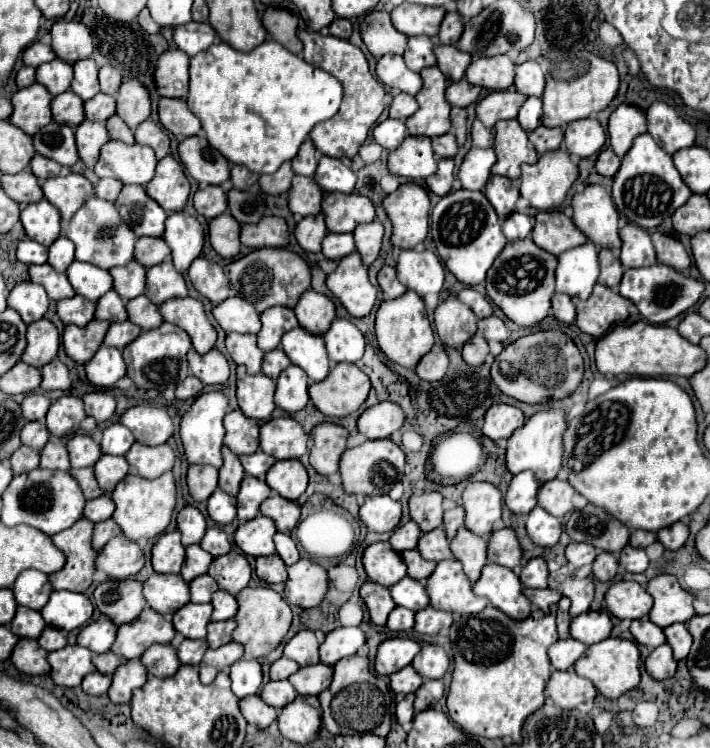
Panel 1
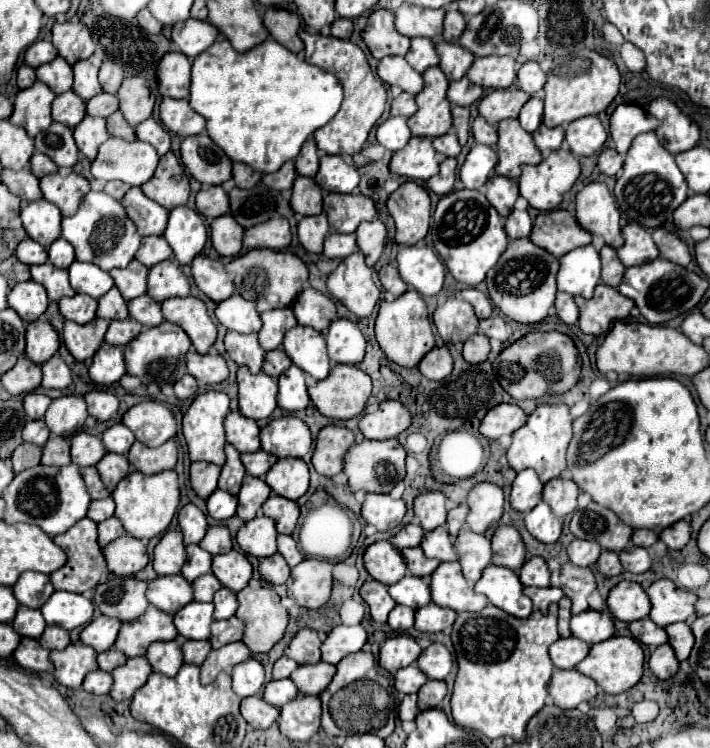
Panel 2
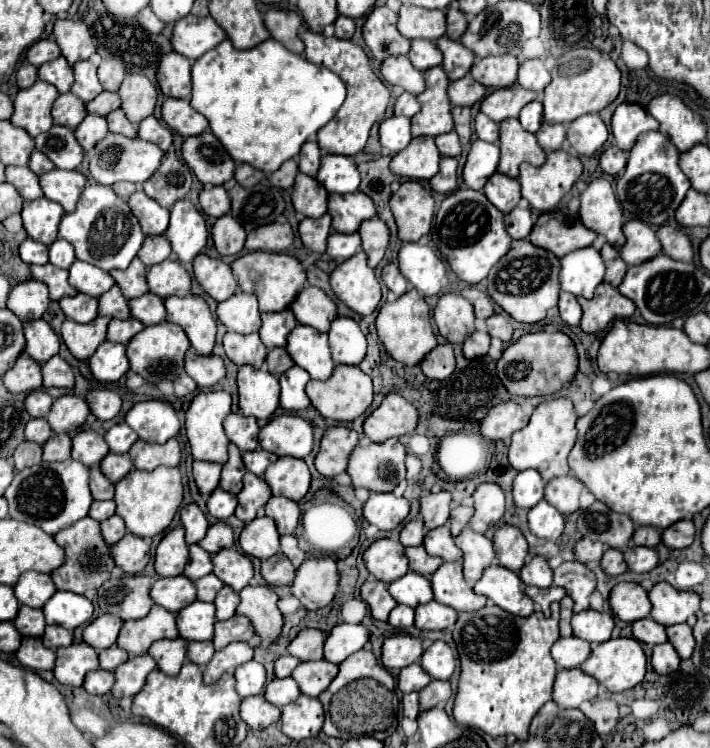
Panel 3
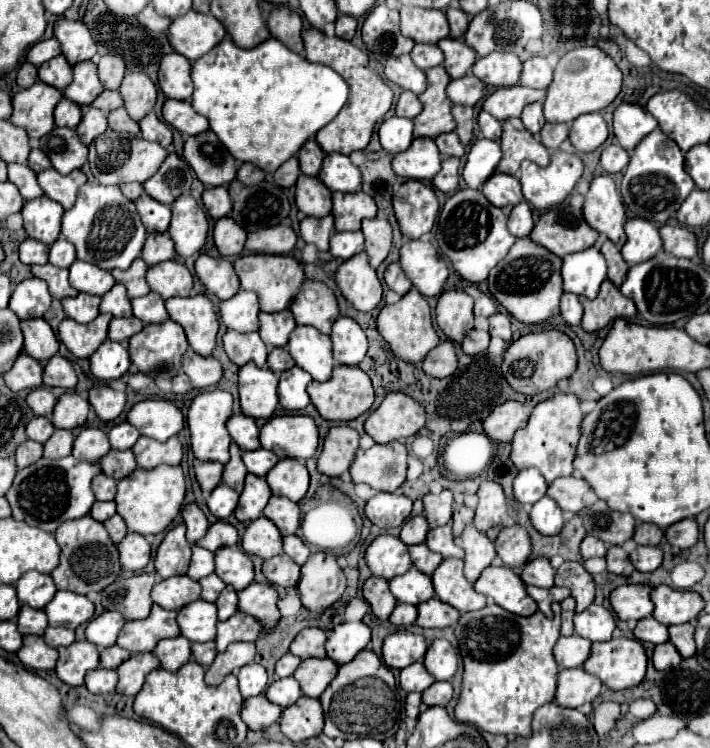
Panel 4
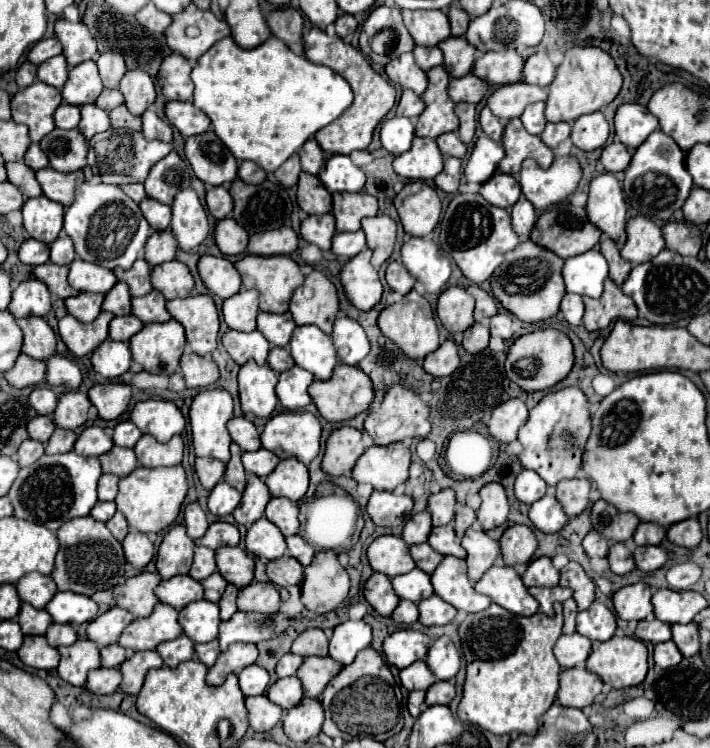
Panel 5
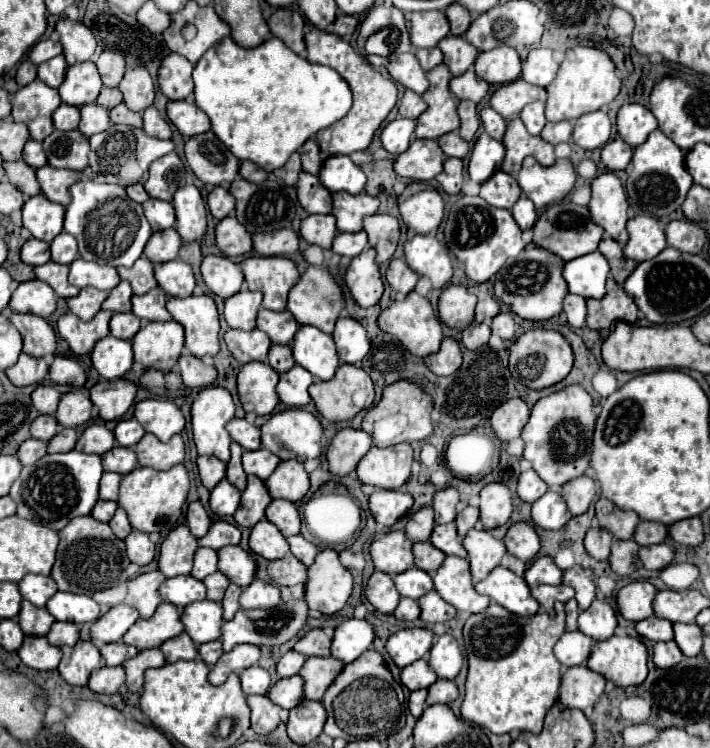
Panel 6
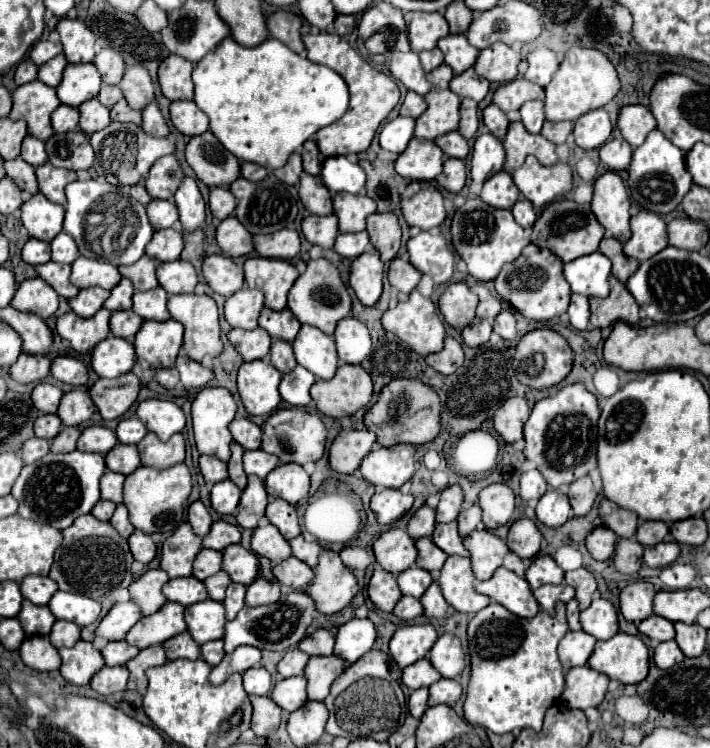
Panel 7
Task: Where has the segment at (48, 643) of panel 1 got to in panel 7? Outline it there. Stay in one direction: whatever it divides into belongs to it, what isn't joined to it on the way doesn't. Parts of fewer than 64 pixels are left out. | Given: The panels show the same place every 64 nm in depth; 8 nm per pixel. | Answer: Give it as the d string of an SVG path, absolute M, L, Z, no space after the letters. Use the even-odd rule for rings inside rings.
M58 620L58 622L52 626L50 642L52 642L56 648L62 648L62 646L74 646L76 640L80 640L80 628L78 628L74 622Z

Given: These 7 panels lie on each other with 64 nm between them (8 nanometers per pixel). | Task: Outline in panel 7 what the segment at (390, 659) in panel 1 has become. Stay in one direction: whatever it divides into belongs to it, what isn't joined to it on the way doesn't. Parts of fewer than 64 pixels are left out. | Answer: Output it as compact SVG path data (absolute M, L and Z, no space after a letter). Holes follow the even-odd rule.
M432 624L402 626L394 632L390 640L390 654L400 668L406 668L412 662L424 658L426 652L430 652L436 638L438 634Z

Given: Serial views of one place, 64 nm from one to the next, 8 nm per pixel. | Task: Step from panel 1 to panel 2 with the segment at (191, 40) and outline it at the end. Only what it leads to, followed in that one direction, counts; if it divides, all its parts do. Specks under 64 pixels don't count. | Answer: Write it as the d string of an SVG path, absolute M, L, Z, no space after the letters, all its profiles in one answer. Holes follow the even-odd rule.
M188 18L186 22L178 22L172 28L172 42L180 48L188 58L196 58L208 46L212 46L218 38L218 30L206 20Z

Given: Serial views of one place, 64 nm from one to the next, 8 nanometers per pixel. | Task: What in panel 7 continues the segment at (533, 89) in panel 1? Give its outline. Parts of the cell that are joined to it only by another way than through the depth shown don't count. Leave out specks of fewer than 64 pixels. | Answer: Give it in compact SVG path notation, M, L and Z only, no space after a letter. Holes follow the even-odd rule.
M548 48L532 50L526 60L528 60L528 70L524 72L524 78L528 82L536 82L540 86L546 86L560 66L556 52L548 50Z

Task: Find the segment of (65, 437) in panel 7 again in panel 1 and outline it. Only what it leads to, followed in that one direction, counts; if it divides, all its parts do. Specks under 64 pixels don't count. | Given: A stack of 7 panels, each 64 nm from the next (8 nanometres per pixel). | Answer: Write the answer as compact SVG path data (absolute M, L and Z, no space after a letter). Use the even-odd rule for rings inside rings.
M48 442L40 452L40 466L44 466L46 470L70 470L66 446Z

